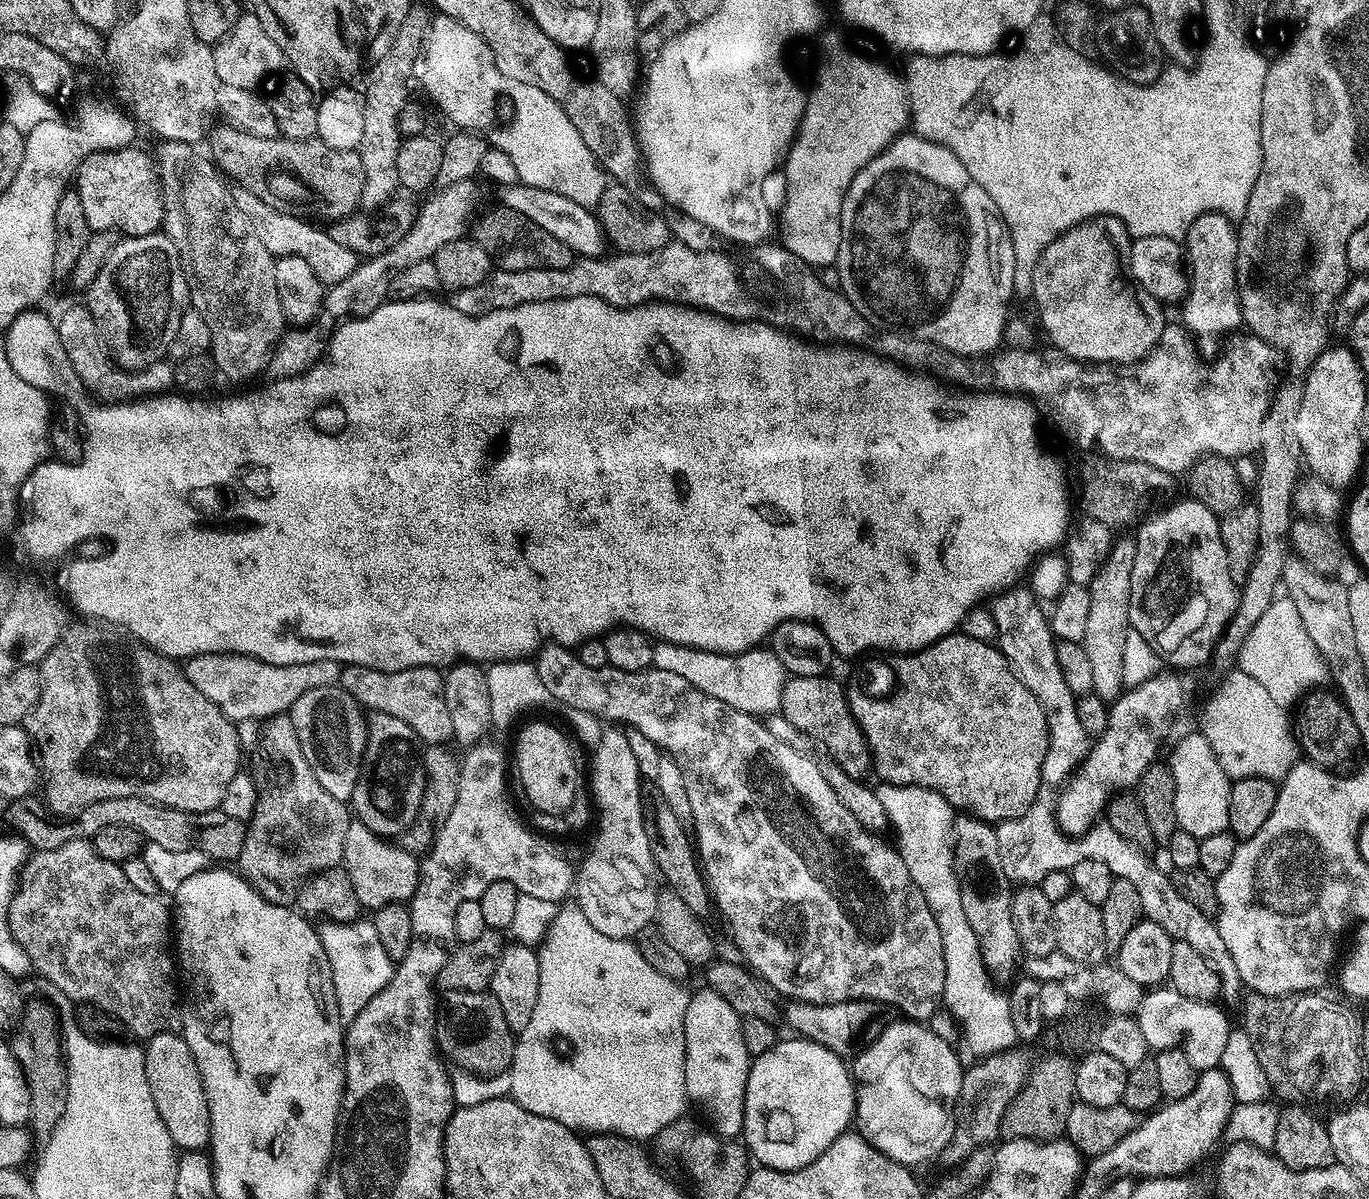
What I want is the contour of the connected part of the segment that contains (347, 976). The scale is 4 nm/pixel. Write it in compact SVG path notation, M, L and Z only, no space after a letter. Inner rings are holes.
M356 918L351 922L332 920L319 925L320 941L326 950L326 958L330 962L330 974L334 978L334 998L338 1002L340 1020L346 1026L390 982L394 971L394 961L386 954L378 933L374 931L371 919Z

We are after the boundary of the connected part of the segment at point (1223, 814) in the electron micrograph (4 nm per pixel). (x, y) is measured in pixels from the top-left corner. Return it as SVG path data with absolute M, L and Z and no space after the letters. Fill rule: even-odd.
M1193 730L1179 738L1171 754L1168 767L1175 782L1175 818L1177 827L1194 837L1209 837L1228 827L1231 777L1225 774L1217 756L1210 748L1204 734Z

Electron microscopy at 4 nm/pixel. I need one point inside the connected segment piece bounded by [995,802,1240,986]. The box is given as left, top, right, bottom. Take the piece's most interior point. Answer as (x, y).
(1031, 846)

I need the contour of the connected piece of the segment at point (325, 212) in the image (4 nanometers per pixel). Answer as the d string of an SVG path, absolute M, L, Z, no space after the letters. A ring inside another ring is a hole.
M235 123L213 127L207 137L217 168L233 185L262 198L266 206L305 218L321 216L327 222L343 220L357 211L364 200L364 167L359 151L338 150L319 138L275 140L256 132L243 132Z

